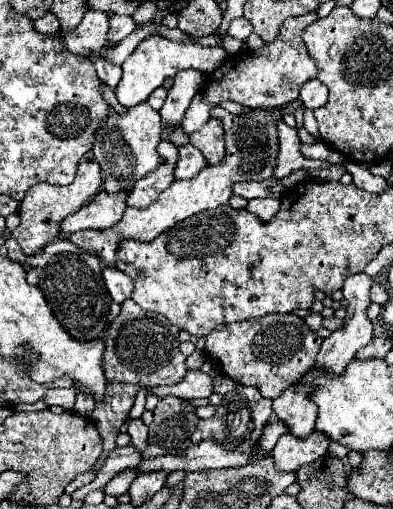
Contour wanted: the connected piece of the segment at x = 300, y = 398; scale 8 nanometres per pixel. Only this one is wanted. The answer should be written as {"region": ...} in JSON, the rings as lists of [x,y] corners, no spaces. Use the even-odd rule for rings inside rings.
{"region":[[[296,382],[288,386],[272,404],[278,420],[288,426],[290,434],[296,438],[308,438],[316,422],[316,404],[312,404],[310,394],[314,386]]]}

